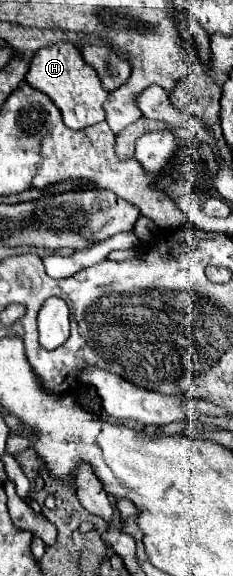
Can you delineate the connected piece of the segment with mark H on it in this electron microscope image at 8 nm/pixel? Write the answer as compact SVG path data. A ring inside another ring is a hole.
M60 41L36 51L30 63L30 71L26 73L26 83L46 93L56 103L56 107L62 111L66 127L70 129L84 129L104 121L104 101L108 93L102 89L96 71L84 63L80 49L72 43Z

